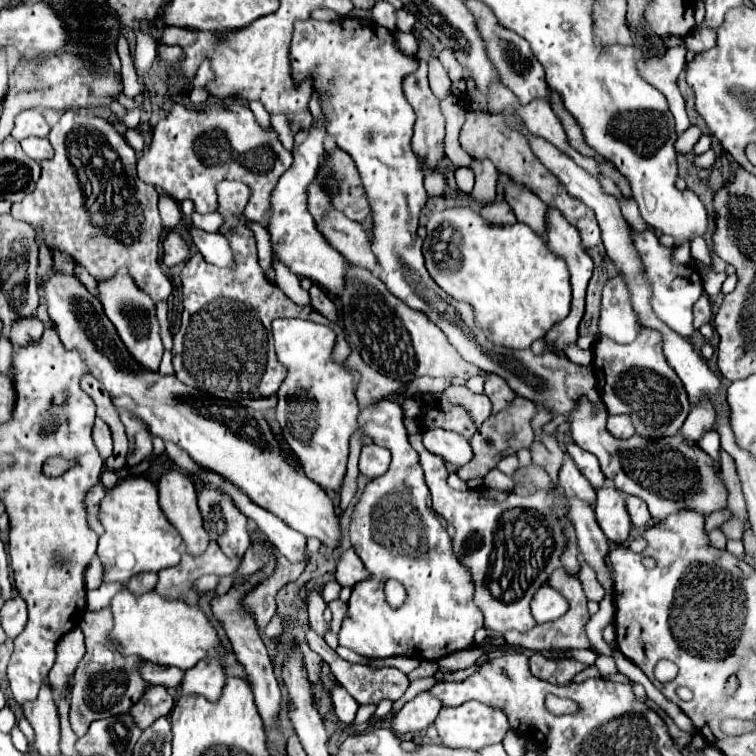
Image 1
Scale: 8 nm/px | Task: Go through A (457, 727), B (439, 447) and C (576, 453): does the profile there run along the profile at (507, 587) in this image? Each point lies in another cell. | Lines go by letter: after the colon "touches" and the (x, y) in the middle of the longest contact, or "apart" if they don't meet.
A: apart
B: touches (433, 453)
C: apart

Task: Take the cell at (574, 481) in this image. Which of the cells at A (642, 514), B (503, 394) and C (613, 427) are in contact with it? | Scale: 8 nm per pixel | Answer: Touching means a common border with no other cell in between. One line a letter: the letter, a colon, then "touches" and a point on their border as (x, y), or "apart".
A: apart
B: apart
C: apart

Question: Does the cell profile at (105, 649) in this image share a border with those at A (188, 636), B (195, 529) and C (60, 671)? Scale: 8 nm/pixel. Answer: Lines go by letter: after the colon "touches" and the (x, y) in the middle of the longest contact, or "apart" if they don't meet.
A: touches (115, 642)
B: apart
C: touches (83, 654)

